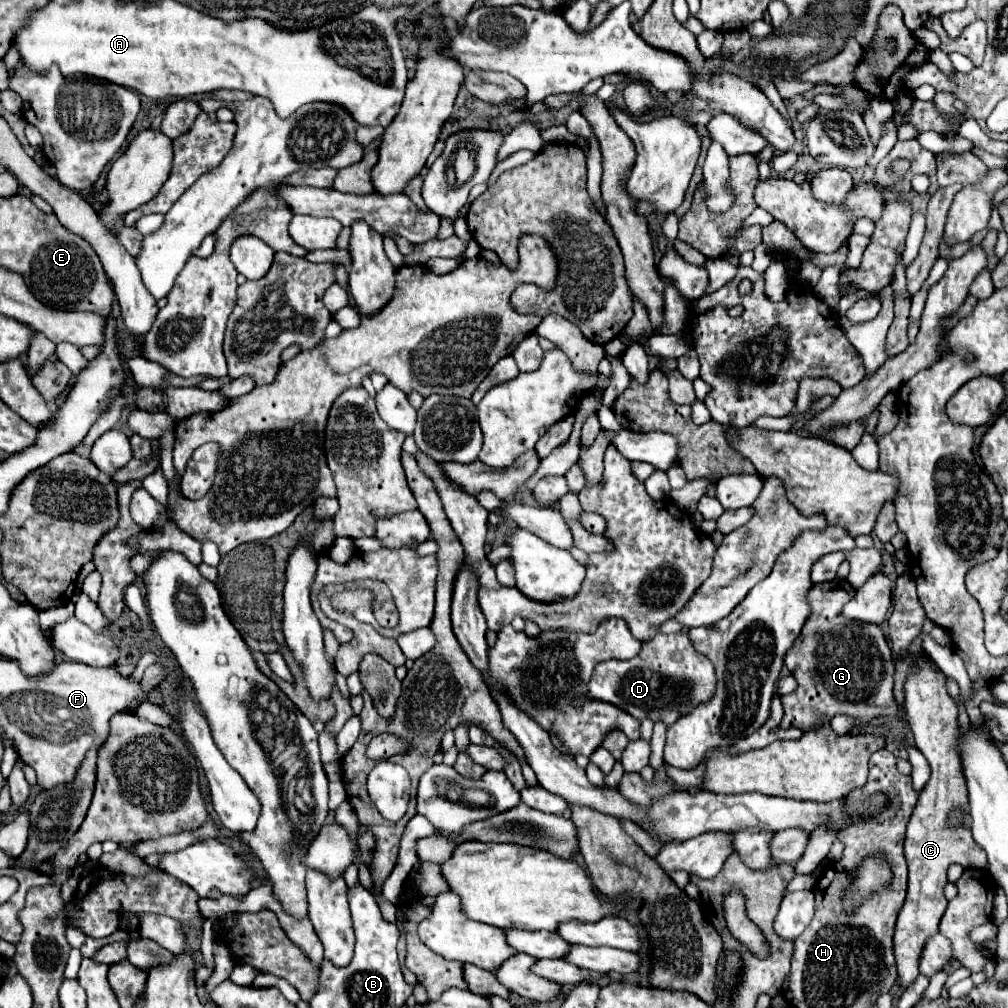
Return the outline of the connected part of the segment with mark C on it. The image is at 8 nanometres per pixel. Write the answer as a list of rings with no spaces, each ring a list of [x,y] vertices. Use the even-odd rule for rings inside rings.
[[[920,662],[918,670],[908,676],[908,682],[904,684],[904,692],[906,692],[904,708],[910,720],[914,744],[926,756],[932,768],[932,776],[924,786],[924,790],[920,792],[914,814],[908,822],[906,842],[904,842],[904,858],[908,864],[908,896],[898,914],[896,932],[894,932],[894,958],[898,970],[896,982],[902,992],[906,992],[910,984],[914,984],[914,980],[920,976],[918,966],[920,966],[920,954],[924,950],[926,940],[938,934],[938,924],[948,904],[948,900],[942,894],[948,866],[952,862],[958,862],[962,866],[986,868],[986,854],[974,842],[970,828],[948,826],[948,812],[954,806],[968,804],[968,794],[966,794],[966,782],[962,772],[962,758],[958,750],[958,738],[960,738],[958,710],[954,700],[946,692],[946,676],[938,672],[934,666],[930,666],[928,662]]]

